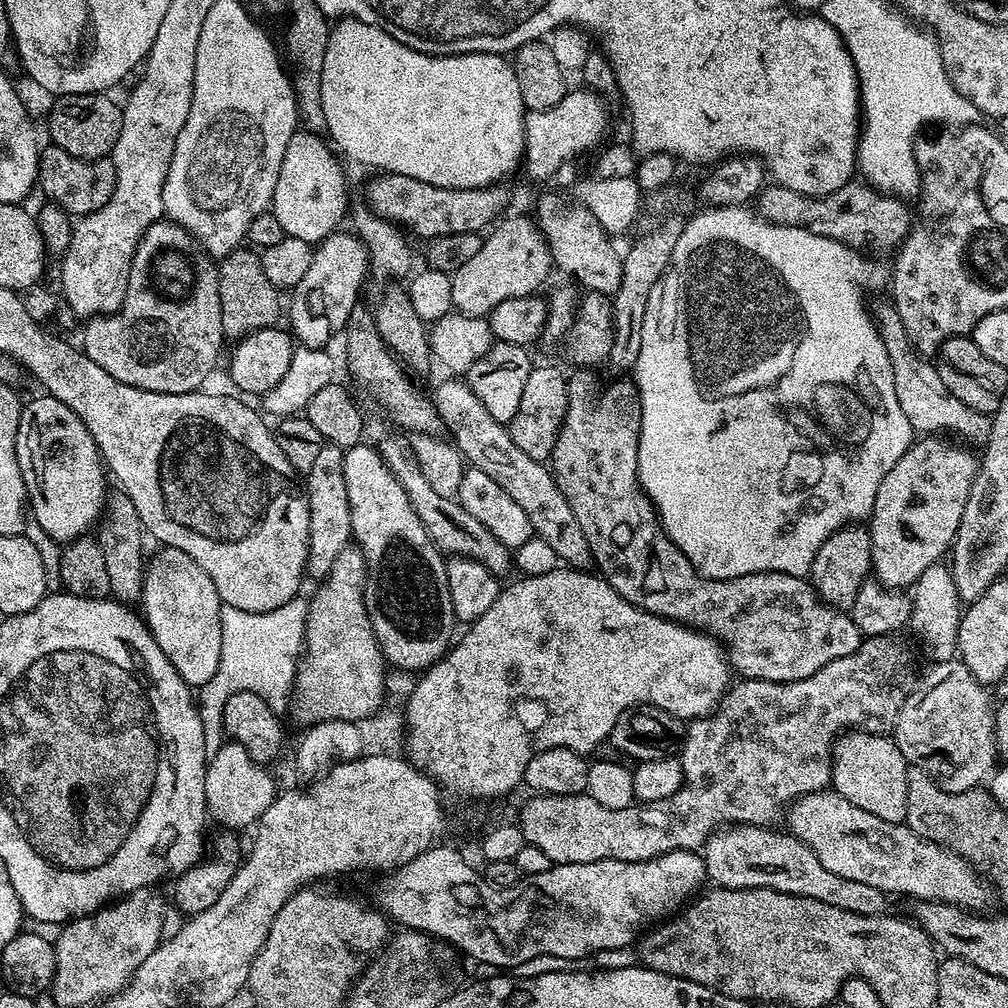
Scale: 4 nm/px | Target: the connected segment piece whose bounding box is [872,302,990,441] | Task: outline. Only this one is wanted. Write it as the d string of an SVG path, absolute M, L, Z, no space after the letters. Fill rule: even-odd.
M884 302L876 305L875 308L873 306L872 316L877 322L880 337L890 356L891 370L894 374L894 392L898 404L902 407L902 412L910 422L913 431L925 433L926 426L954 428L960 435L970 440L983 441L988 435L989 417L966 406L948 390L946 384L942 382L942 376L937 372L935 363L914 348L897 308L891 302Z

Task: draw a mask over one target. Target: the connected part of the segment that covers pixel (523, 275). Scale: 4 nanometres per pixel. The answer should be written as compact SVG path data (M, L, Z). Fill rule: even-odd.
M531 215L507 216L483 237L478 254L451 274L452 307L455 311L467 316L487 317L494 306L498 306L498 302L506 302L506 298L539 293L548 275L554 272L550 246L535 219Z

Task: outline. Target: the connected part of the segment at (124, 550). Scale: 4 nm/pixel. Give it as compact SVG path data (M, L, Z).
M116 490L109 495L104 506L102 519L98 524L98 539L102 555L106 558L111 595L121 604L135 605L140 599L144 585L146 567L144 540L146 541L146 533L144 524L138 518L138 510L134 510L134 502L130 502L126 493Z

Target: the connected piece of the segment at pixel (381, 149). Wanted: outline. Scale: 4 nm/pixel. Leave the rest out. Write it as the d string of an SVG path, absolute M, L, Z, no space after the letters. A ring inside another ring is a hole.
M340 18L331 25L326 46L326 58L322 62L322 82L320 83L320 105L326 114L327 135L331 143L341 153L345 152L352 160L365 164L368 168L376 168L381 173L397 172L410 178L418 178L418 182L430 182L443 188L491 188L499 185L503 176L521 167L524 159L524 114L522 90L518 90L518 78L515 67L508 64L503 55L495 52L471 52L457 56L431 56L425 52L414 50L398 38L386 34L378 26L370 26L361 20Z

